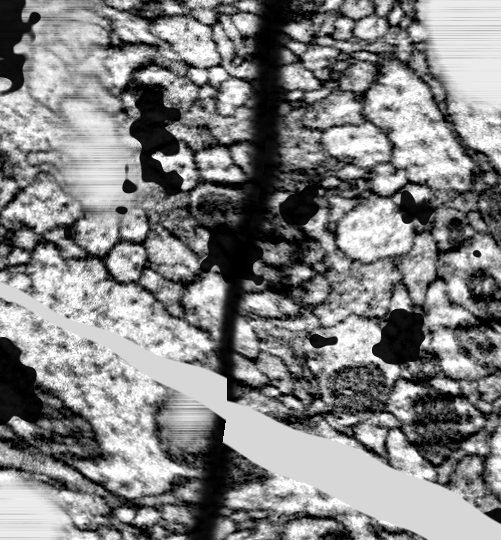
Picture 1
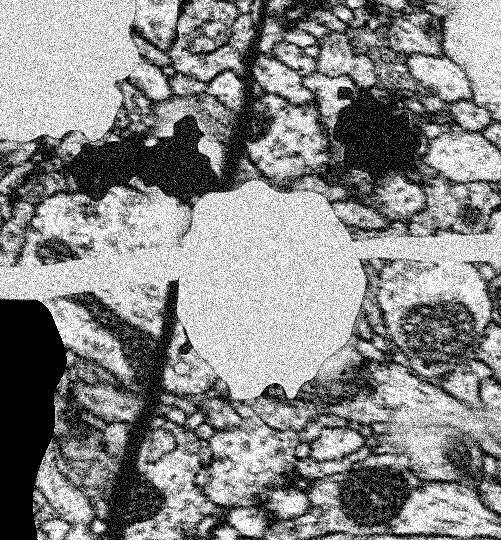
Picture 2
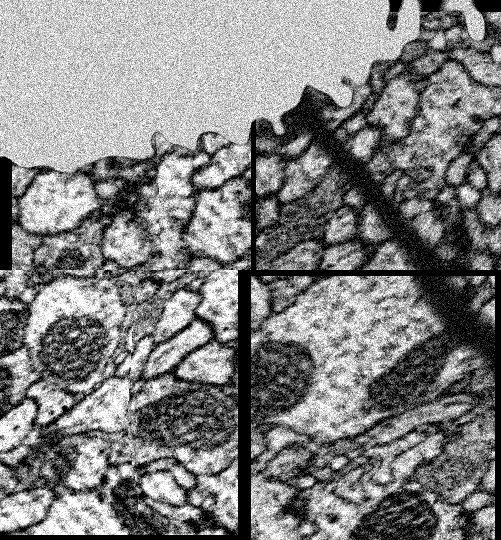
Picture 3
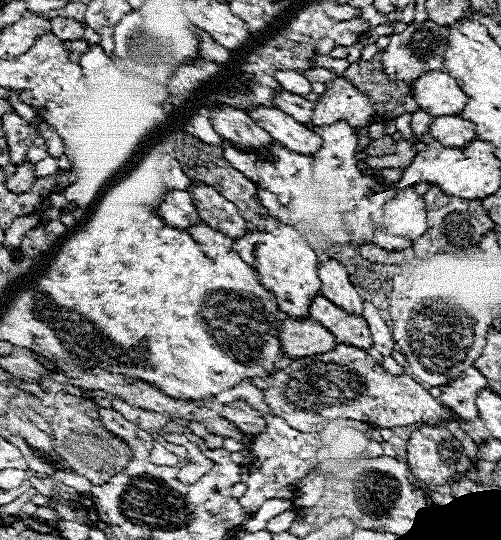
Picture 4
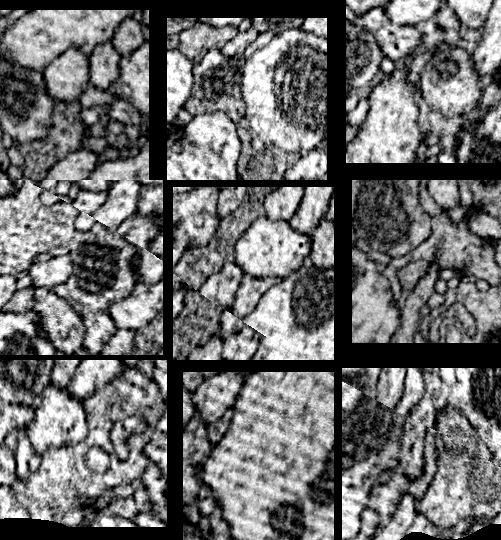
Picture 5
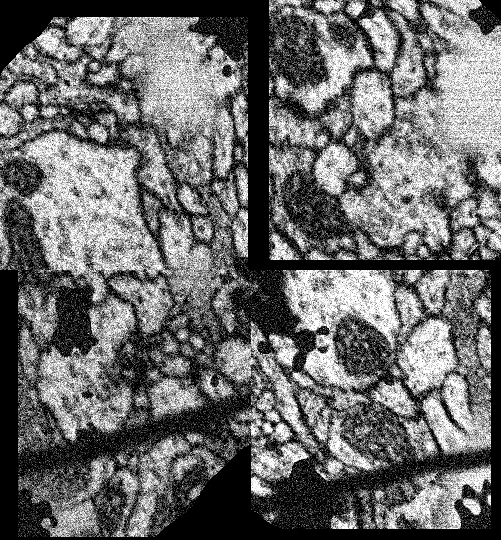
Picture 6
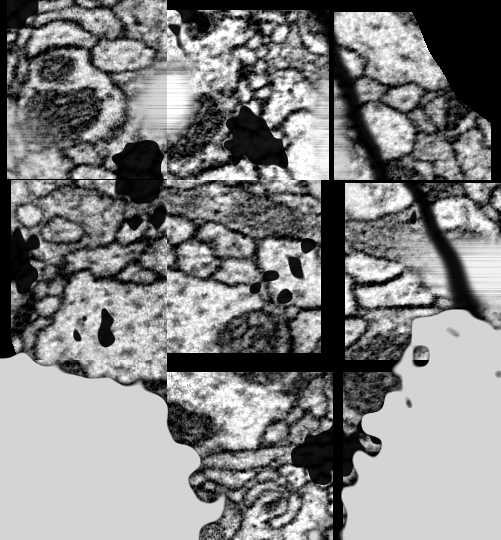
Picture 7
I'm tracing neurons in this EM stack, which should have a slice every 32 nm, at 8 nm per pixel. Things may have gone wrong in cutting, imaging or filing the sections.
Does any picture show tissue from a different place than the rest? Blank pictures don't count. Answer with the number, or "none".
none

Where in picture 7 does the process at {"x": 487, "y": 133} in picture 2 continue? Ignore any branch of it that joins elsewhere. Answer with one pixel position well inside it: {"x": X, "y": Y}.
{"x": 407, "y": 97}

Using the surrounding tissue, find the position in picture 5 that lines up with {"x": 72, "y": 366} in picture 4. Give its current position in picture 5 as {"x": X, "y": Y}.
{"x": 385, "y": 451}

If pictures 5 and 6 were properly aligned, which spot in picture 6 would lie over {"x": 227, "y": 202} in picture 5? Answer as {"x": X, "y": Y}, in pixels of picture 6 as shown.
{"x": 28, "y": 347}

